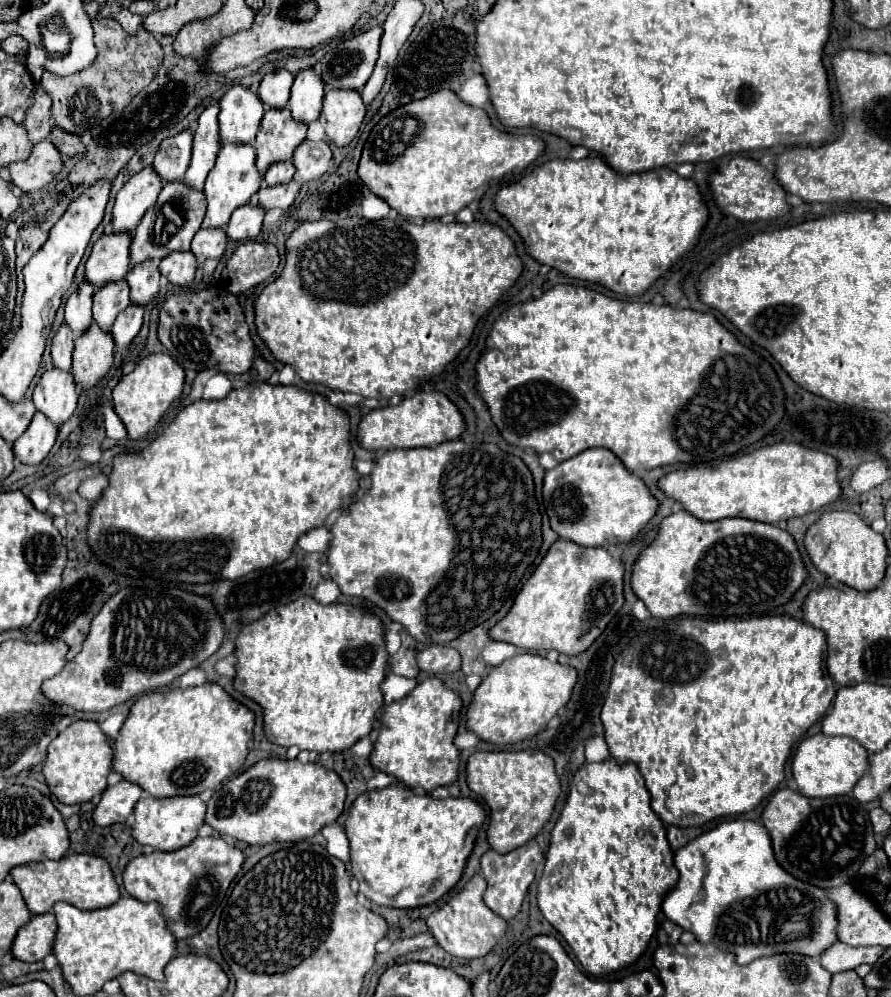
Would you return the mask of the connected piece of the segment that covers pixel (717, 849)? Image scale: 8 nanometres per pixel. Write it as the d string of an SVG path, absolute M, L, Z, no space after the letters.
M731 819L719 823L715 829L675 851L675 867L679 869L679 883L663 899L663 913L675 925L691 931L699 943L735 953L739 963L751 963L759 957L777 953L819 957L827 947L839 941L835 939L835 903L827 899L827 891L811 887L809 883L799 883L799 879L787 875L787 871L775 863L771 835L767 835L767 829L755 821Z

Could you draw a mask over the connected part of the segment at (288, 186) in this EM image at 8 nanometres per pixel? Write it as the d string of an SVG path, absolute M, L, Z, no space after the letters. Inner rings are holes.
M295 181L285 183L285 185L275 185L275 187L265 187L259 191L259 205L261 209L283 209L287 211L291 203L295 201L295 195L299 191L299 185Z

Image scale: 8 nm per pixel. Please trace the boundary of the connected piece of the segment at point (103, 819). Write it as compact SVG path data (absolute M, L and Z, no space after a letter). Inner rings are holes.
M111 772L107 779L108 786L93 811L93 819L97 825L107 827L113 823L125 823L133 813L135 803L141 799L143 789L131 781L122 781L119 773Z

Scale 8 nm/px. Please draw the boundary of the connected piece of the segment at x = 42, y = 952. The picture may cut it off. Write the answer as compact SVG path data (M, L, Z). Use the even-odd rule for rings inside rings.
M33 915L29 925L21 927L13 943L13 955L21 961L43 961L51 955L51 939L55 939L55 915Z

